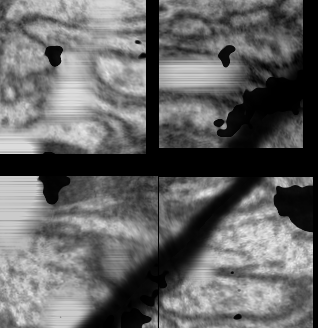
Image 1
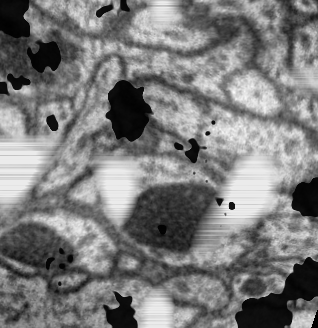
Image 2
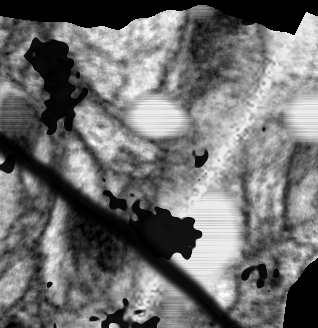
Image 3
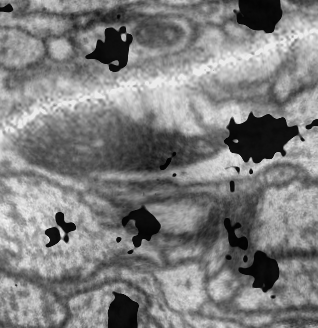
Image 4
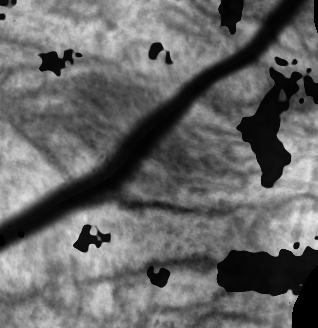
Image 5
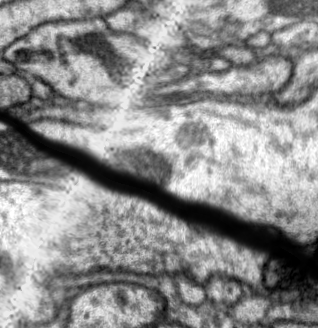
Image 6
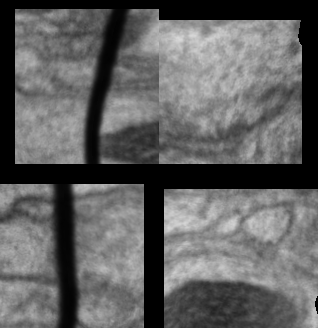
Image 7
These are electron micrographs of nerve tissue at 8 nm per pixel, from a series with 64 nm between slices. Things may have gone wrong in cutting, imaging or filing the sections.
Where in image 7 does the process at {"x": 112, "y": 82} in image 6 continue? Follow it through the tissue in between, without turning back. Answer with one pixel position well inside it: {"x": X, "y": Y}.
{"x": 148, "y": 28}

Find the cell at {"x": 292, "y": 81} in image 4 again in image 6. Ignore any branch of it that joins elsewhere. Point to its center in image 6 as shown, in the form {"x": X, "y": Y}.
{"x": 311, "y": 69}

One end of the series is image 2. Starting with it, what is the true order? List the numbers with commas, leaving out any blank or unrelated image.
2, 3, 5, 1, 4, 7, 6

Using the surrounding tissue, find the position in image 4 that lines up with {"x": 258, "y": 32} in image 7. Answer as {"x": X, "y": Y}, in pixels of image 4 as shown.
{"x": 41, "y": 196}

